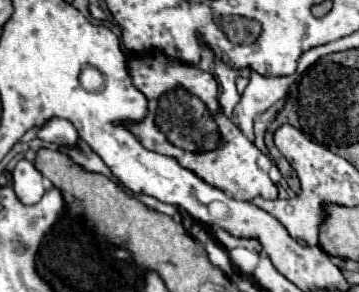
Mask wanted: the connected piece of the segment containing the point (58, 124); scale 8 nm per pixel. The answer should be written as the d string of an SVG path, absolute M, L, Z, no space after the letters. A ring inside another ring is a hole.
M52 119L48 121L40 131L38 131L38 137L42 141L48 141L48 143L56 143L58 147L76 147L76 143L80 141L80 135L76 131L76 127L66 121L66 119Z

